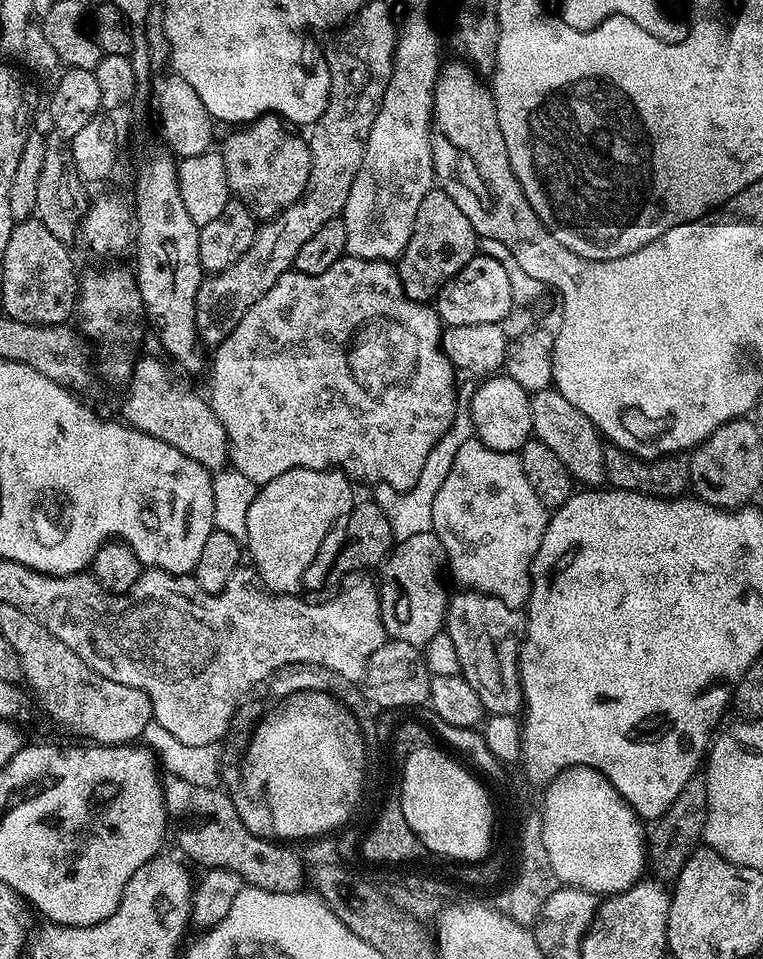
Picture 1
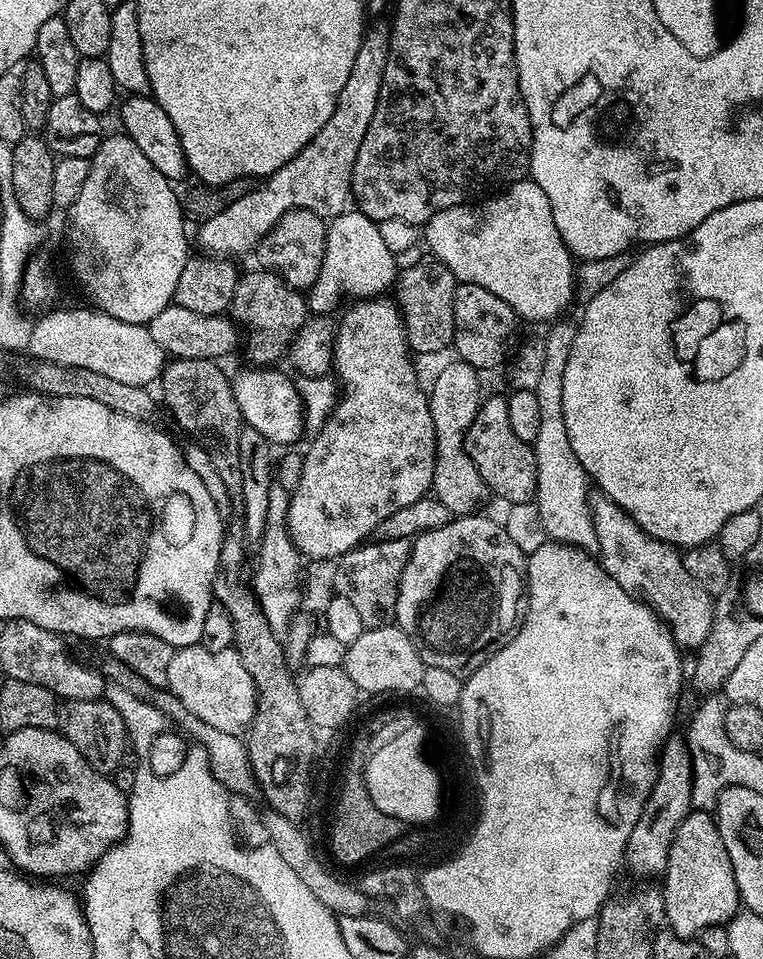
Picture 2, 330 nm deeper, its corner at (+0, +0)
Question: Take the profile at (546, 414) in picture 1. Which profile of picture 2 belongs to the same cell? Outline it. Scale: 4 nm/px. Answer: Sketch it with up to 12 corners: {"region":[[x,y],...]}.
{"region":[[603,494],[588,501],[606,574],[698,650],[713,597],[683,555]]}

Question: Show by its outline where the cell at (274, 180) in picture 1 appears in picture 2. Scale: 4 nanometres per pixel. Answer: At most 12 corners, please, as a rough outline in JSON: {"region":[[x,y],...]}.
{"region":[[295,208],[254,249],[292,288],[318,278],[325,217]]}

